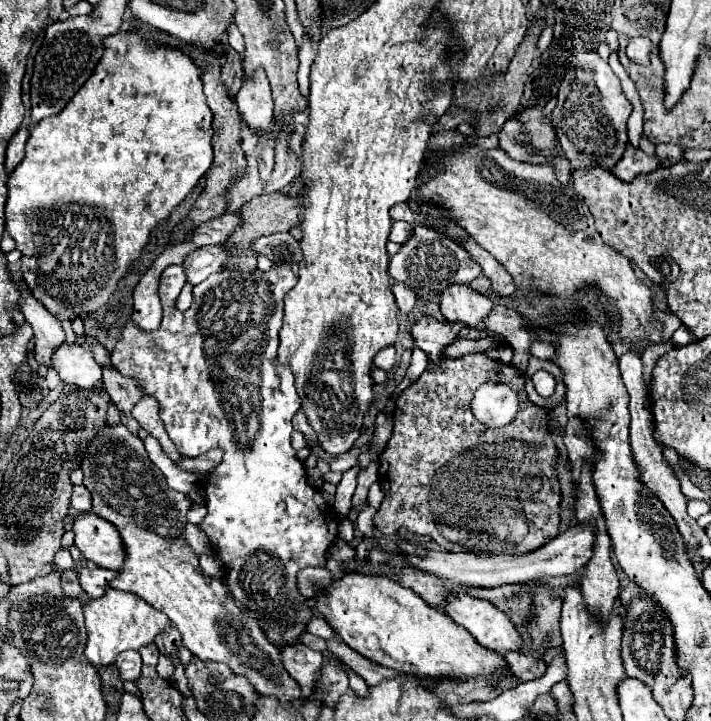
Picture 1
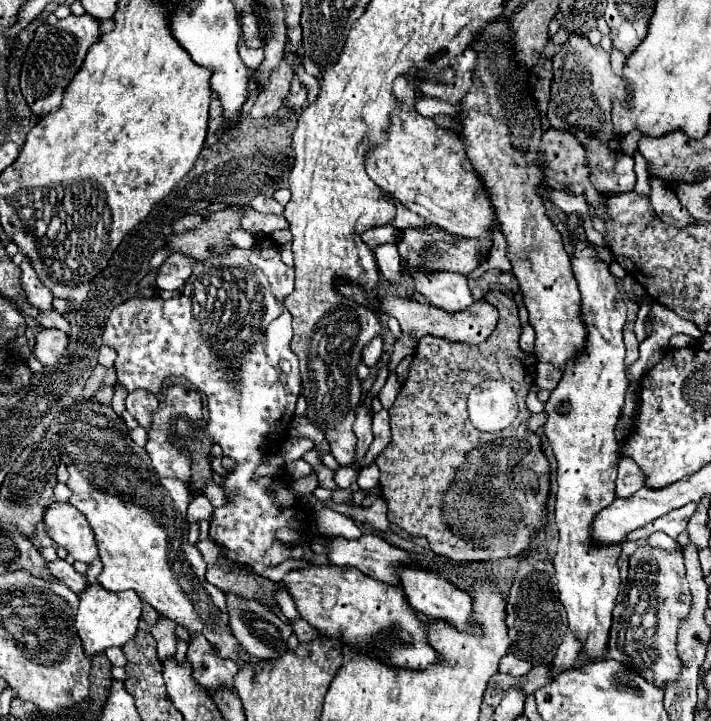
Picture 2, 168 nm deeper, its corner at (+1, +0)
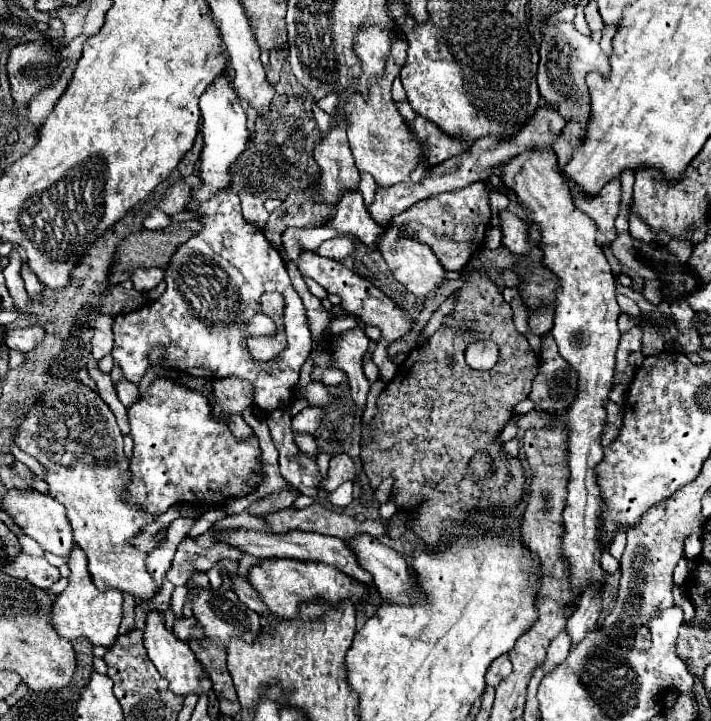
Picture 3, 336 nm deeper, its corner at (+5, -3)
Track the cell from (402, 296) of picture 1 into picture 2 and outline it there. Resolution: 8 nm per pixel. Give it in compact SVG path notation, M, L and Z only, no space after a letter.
M379 244L373 248L377 266L381 270L381 274L389 280L389 282L397 282L399 274L401 274L401 258L397 254L397 246L395 244Z

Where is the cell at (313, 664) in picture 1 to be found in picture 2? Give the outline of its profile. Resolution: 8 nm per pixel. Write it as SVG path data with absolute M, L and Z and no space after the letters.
M225 592L225 596L227 596L227 612L229 612L229 630L249 656L273 660L287 650L285 642L289 638L289 624L279 620L267 606L263 606L255 598L245 598L235 592Z

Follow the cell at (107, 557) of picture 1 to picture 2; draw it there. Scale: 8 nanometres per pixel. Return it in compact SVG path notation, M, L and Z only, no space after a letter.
M51 502L45 508L43 524L49 538L57 546L63 546L75 560L89 564L89 560L97 558L97 542L93 542L93 530L71 504Z

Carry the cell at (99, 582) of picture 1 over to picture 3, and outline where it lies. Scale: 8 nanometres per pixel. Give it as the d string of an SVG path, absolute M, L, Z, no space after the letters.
M19 553L13 559L13 563L7 567L7 573L17 579L27 579L41 589L49 589L59 581L59 569L49 565L45 557L31 557L25 553Z

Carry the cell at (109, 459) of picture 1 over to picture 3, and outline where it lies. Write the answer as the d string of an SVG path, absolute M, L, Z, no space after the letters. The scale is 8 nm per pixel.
M67 381L67 385L55 387L43 397L21 421L15 437L17 447L47 467L49 495L65 505L75 541L87 553L95 587L101 591L119 589L137 601L151 601L159 587L145 567L149 553L137 551L131 541L157 515L149 515L149 511L141 511L125 499L131 483L129 459L123 453L123 435L113 411L81 381Z

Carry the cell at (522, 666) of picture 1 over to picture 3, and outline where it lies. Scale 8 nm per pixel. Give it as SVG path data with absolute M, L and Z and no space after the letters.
M501 655L501 657L497 657L497 659L491 663L491 667L489 667L487 675L485 675L485 681L487 681L487 685L497 687L503 679L507 679L507 675L509 675L511 671L513 671L513 669L511 669L509 657L507 657L507 655Z

